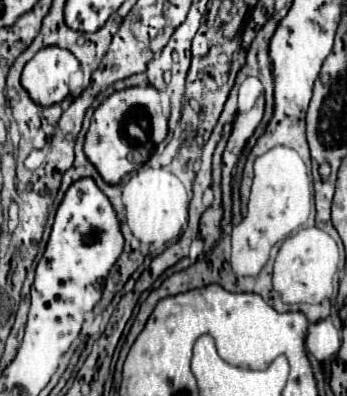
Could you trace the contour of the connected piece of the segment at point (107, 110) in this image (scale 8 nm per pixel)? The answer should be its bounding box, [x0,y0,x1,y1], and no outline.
[85,86,167,184]

